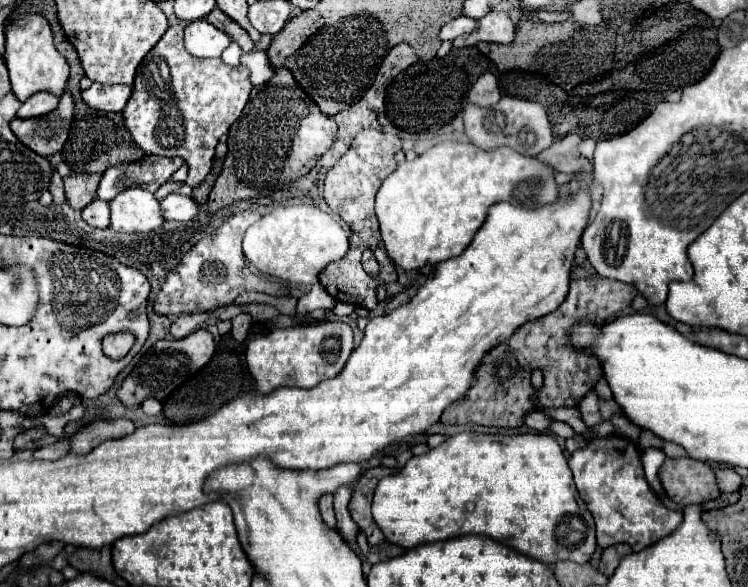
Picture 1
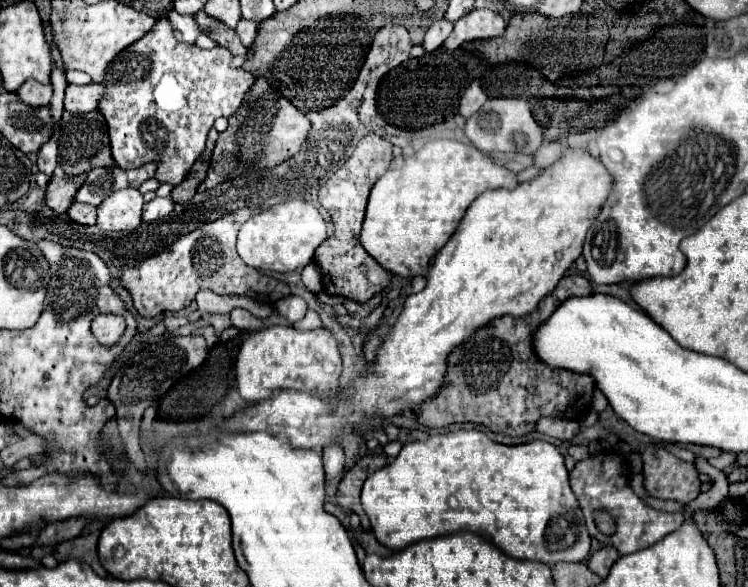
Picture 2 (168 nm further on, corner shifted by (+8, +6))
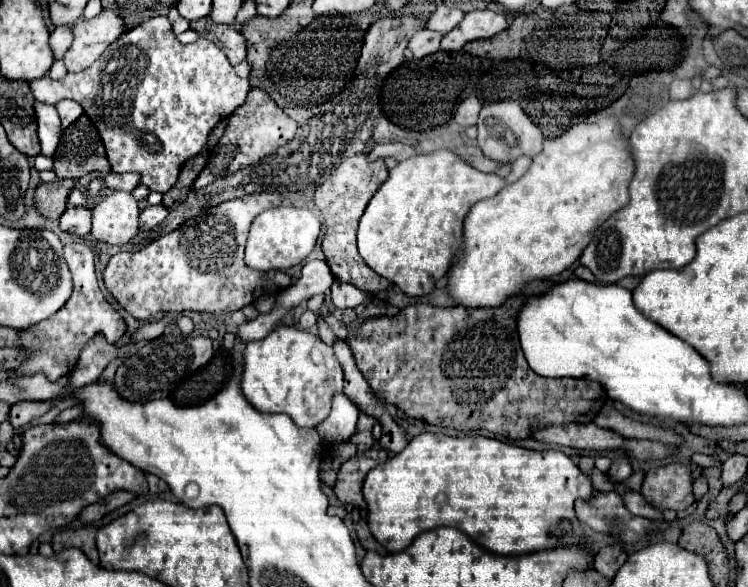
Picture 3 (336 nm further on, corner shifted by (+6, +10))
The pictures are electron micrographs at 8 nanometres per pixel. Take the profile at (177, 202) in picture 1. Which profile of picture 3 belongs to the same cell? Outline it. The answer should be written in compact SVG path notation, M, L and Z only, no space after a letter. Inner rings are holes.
M158 204L158 206L148 206L142 214L140 214L140 230L152 230L154 226L158 226L164 218L168 216L168 210Z

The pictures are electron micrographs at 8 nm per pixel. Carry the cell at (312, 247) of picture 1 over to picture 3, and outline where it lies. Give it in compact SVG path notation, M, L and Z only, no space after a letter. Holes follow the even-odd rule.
M278 206L256 216L246 242L246 264L254 270L286 270L306 260L316 246L320 220L308 208Z

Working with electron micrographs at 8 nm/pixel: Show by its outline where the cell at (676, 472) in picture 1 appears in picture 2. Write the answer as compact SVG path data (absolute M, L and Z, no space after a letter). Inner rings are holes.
M654 444L644 448L642 462L644 486L652 496L688 504L700 494L702 484L694 464L676 458L668 450Z

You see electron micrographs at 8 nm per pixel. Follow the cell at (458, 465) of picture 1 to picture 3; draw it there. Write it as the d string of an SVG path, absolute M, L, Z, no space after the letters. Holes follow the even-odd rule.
M420 434L416 438L410 440L410 444L400 452L400 454L394 454L392 458L388 458L384 464L372 468L364 480L364 486L362 486L362 494L364 494L364 500L368 504L368 526L370 526L370 532L374 534L374 538L388 550L388 552L400 552L404 550L408 544L412 544L412 540L426 532L426 530L434 530L434 528L440 528L440 526L450 526L450 528L456 528L464 534L468 534L468 538L482 546L484 550L488 552L496 552L496 554L502 554L502 556L514 556L514 554L528 554L528 552L536 552L536 550L544 550L544 548L554 548L554 546L560 546L560 544L578 544L584 540L582 536L582 528L580 528L580 522L576 518L576 512L574 512L574 502L578 498L582 500L590 500L594 496L594 486L590 482L590 478L560 450L544 450L544 452L536 452L536 450L526 450L526 448L518 448L518 446L512 446L512 444L504 444L500 440L494 440L494 438L484 438L484 436L446 436L446 434ZM444 494L444 502L436 502L436 496Z

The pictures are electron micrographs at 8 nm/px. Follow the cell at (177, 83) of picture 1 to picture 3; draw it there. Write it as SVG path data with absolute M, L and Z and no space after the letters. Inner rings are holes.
M158 16L124 32L88 70L66 74L60 80L52 80L48 76L32 80L30 90L34 98L44 104L56 104L64 98L80 102L84 114L94 122L104 142L112 172L138 172L140 184L152 192L166 194L174 186L180 166L202 150L210 130L222 120L222 116L228 118L238 106L244 104L250 84L234 72L234 66L214 42L198 38L192 44L180 44L168 18Z

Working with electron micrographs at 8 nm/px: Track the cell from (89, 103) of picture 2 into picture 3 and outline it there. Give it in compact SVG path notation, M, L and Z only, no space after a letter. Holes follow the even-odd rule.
M60 100L56 104L56 110L58 110L58 116L60 116L62 128L68 128L82 114L82 106L78 102L72 102L72 100Z

